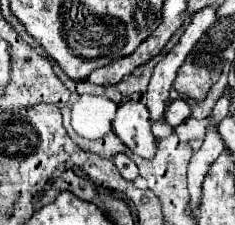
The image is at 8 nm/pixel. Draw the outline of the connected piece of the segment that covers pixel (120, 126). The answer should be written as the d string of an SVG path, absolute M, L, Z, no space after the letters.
M130 98L118 106L116 118L112 122L114 134L138 156L152 158L156 138L150 132L150 116L142 100Z

